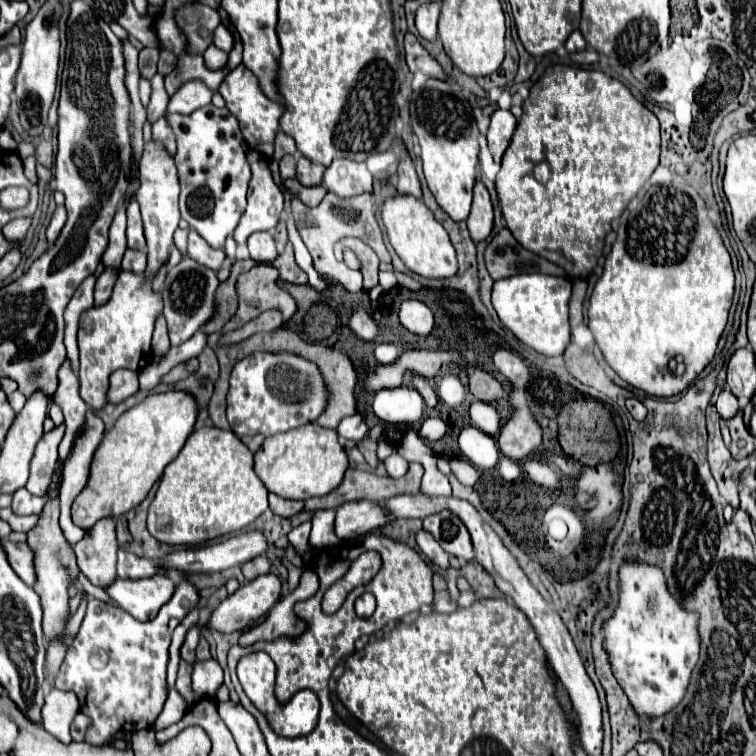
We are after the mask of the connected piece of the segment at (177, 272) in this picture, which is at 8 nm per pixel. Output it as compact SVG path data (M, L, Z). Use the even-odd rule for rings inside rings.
M184 257L176 267L168 269L164 287L162 287L162 299L164 299L164 317L168 321L170 331L170 345L180 345L186 339L190 339L200 325L204 325L208 319L214 317L214 291L218 287L216 271L202 267L190 257Z

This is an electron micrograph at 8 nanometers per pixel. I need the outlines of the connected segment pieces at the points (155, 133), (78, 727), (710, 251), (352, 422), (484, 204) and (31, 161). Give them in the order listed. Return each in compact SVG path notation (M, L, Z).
M162 115L158 121L154 121L154 125L152 125L152 137L154 139L162 139L162 143L166 143L166 149L170 153L176 151L176 137L174 137L172 127L166 121L166 115Z
M78 713L78 715L74 717L74 721L72 721L72 727L70 727L70 731L72 731L72 739L74 739L74 741L82 741L88 725L90 725L90 719L86 719L86 715Z
M690 185L650 187L634 213L620 223L604 273L590 295L588 327L606 363L626 383L654 397L672 397L682 393L714 359L734 297L734 271L722 237L708 219L704 199Z
M350 415L350 417L346 417L346 419L342 419L340 421L340 425L338 425L338 435L340 437L344 437L344 439L350 439L350 441L362 441L362 437L366 435L366 423L364 423L364 419L362 419L362 415Z
M478 181L474 187L474 203L468 217L468 231L474 243L484 241L494 227L494 209L488 195L488 189Z
M29 156L23 159L22 162L23 162L23 169L24 169L25 176L30 182L36 184L38 181L38 178L36 174L37 161L35 156Z

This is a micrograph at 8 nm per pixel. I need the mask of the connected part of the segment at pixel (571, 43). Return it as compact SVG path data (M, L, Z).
M574 31L574 33L568 37L568 41L566 41L566 51L568 51L568 53L576 53L576 51L584 51L584 49L586 49L584 37L580 35L580 31Z

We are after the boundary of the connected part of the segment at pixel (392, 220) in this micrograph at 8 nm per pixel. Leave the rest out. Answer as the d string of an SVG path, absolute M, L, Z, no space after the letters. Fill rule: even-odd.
M396 195L394 199L388 199L384 203L382 221L386 225L386 233L394 251L410 271L426 279L450 279L458 273L458 259L450 237L424 203L418 203L418 199Z

